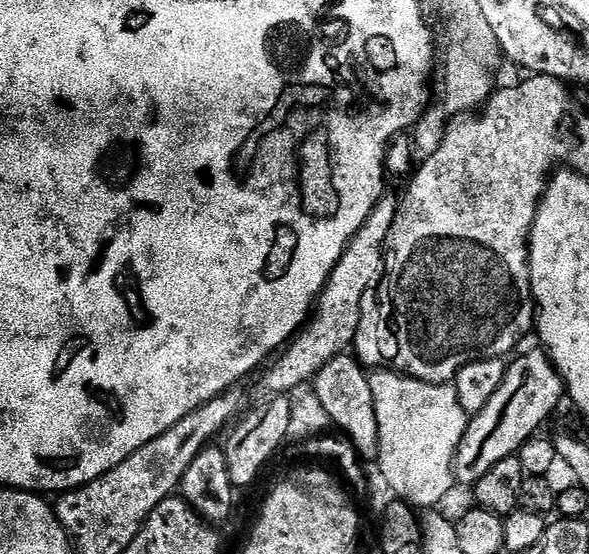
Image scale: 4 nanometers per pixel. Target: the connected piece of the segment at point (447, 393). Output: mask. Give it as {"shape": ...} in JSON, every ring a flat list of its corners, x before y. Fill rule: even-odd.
{"shape":[[374,371,369,374,370,386,372,387,372,399,376,407,376,423,378,424,378,456,376,458,376,468,384,473,384,476,392,485,393,491,398,499,401,499,414,507,438,507,442,500,450,493,450,488,455,488,454,479,454,456,458,453,460,443,466,434,468,424,468,414,464,407,460,407,460,399,456,395,453,384,433,385,427,381,418,381,414,377,407,377,401,373,393,371]]}

